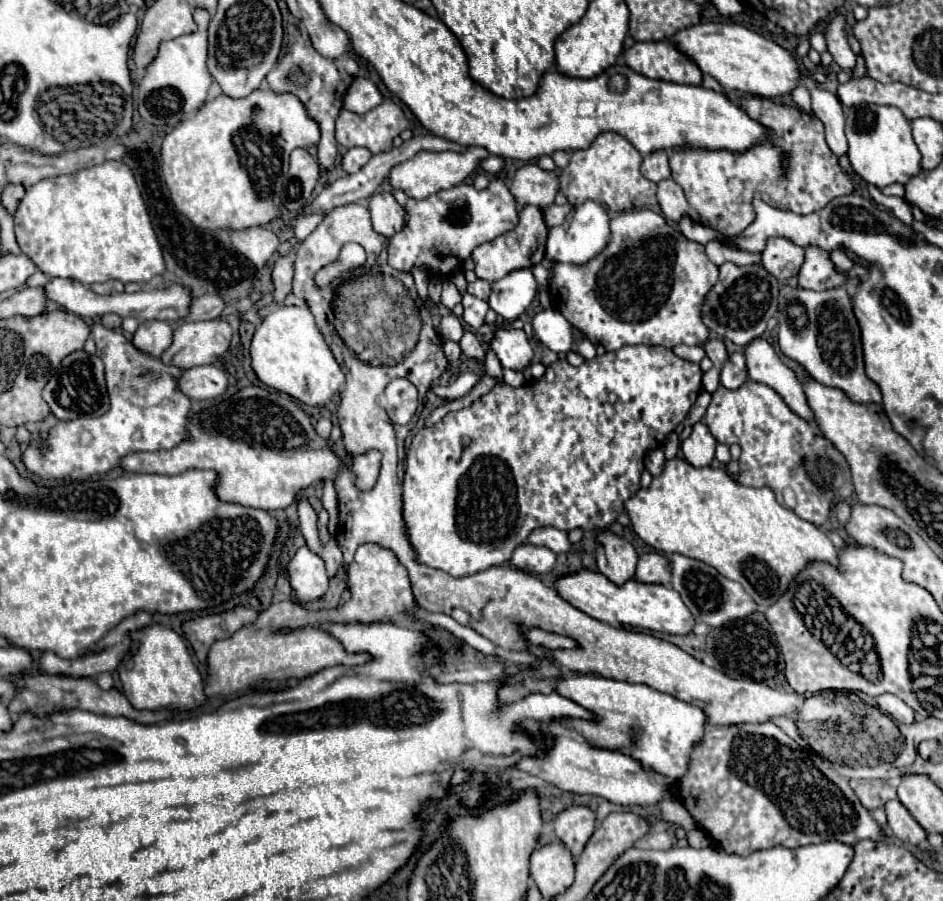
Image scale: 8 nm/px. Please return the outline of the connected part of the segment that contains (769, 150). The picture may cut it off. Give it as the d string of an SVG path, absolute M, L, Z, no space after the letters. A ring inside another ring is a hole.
M757 96L743 98L741 104L751 118L771 128L769 140L739 156L723 150L673 150L669 154L671 178L683 188L687 202L699 214L703 226L713 228L719 236L737 238L755 220L751 206L755 196L769 206L807 216L821 210L829 200L855 190L849 174L841 170L839 158L829 150L823 122L815 114Z

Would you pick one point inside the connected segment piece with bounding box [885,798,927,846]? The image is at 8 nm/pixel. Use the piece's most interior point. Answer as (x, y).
(904, 827)

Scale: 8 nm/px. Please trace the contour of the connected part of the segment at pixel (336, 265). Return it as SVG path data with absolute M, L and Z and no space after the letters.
M345 244L337 256L337 260L333 260L331 264L327 264L325 268L321 268L317 274L315 274L315 284L319 288L329 288L333 280L365 266L365 260L367 260L367 254L363 250L361 244Z

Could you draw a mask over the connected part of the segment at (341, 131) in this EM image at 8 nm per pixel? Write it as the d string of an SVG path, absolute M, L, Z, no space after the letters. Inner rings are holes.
M385 100L367 114L353 114L341 110L337 118L337 140L345 148L365 146L373 154L389 152L393 148L393 138L399 136L409 126L403 110L393 102Z

